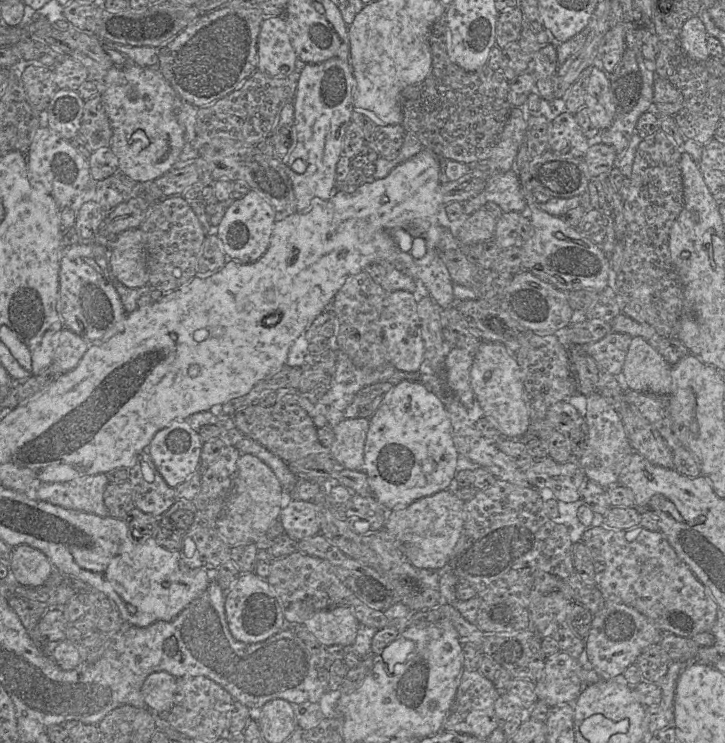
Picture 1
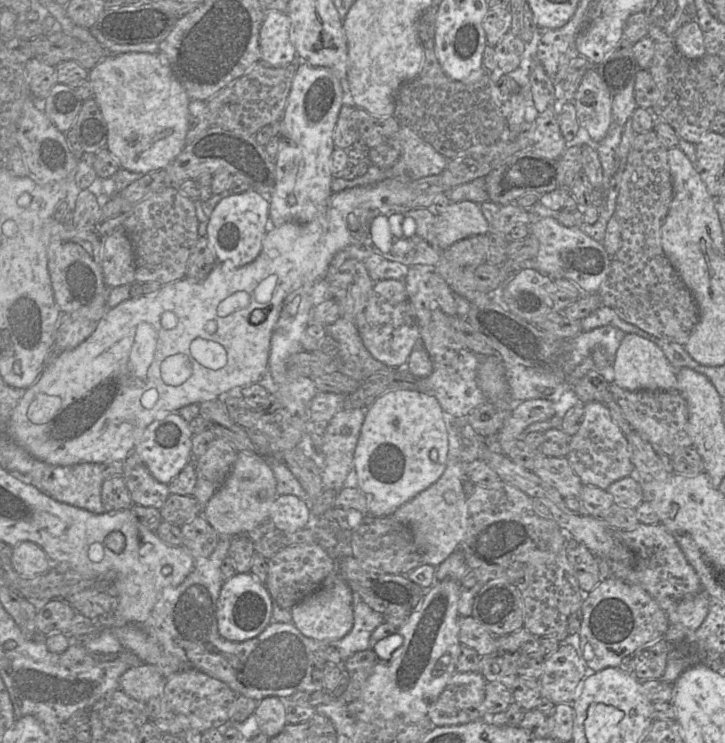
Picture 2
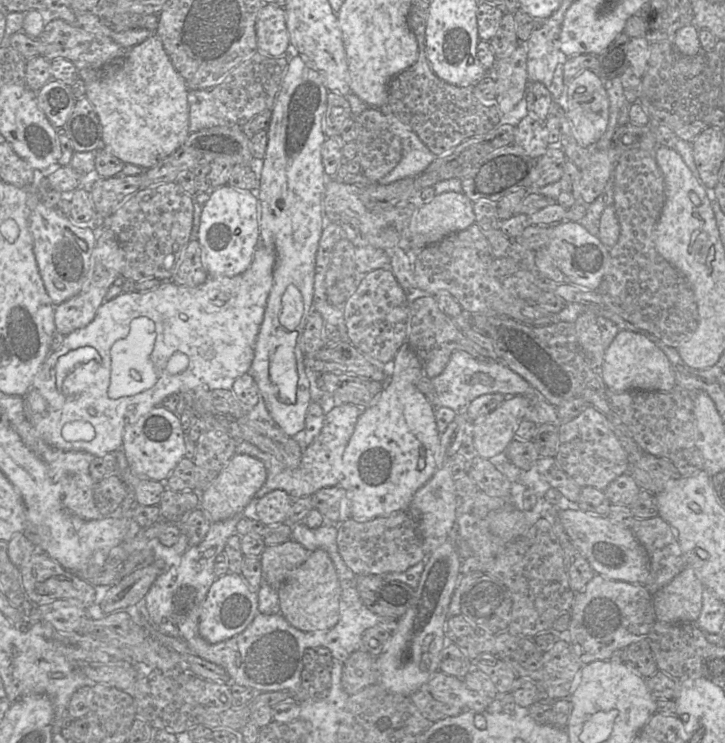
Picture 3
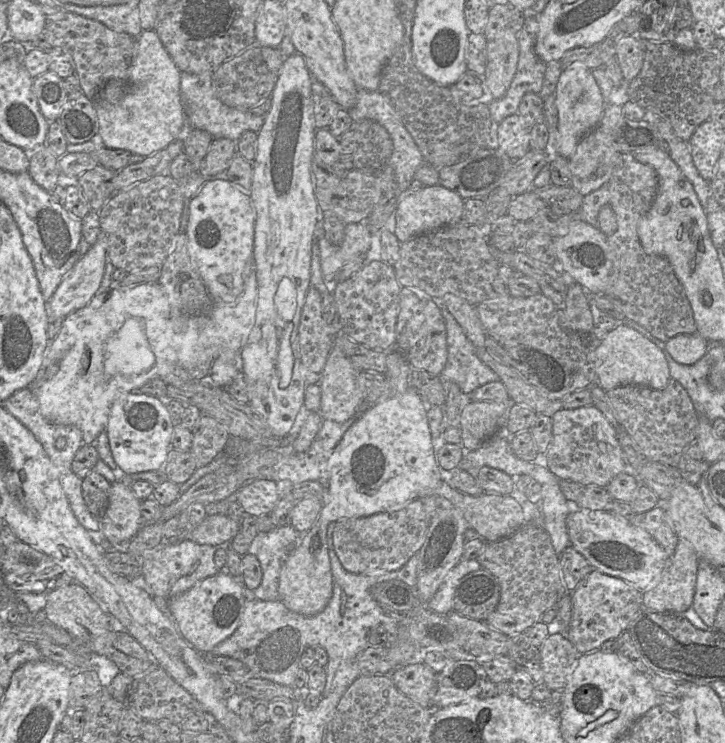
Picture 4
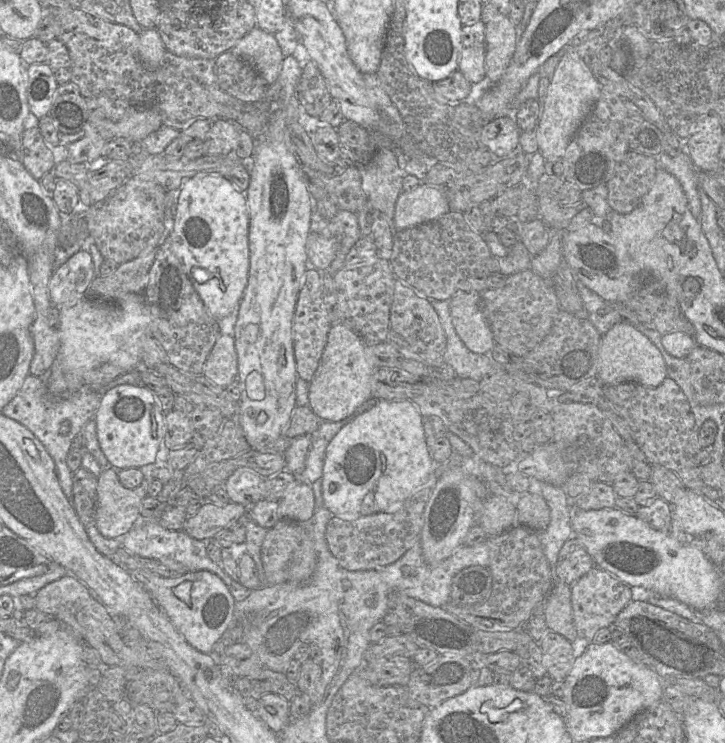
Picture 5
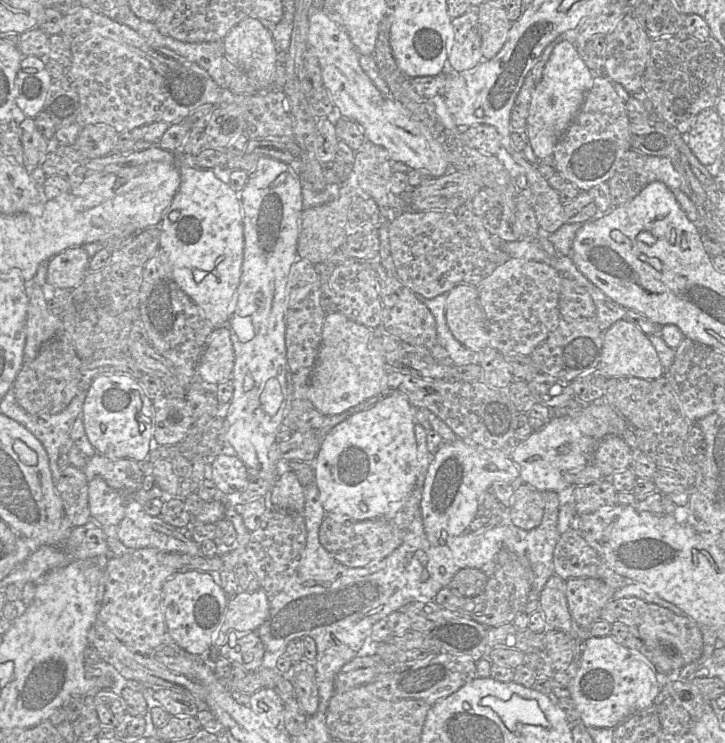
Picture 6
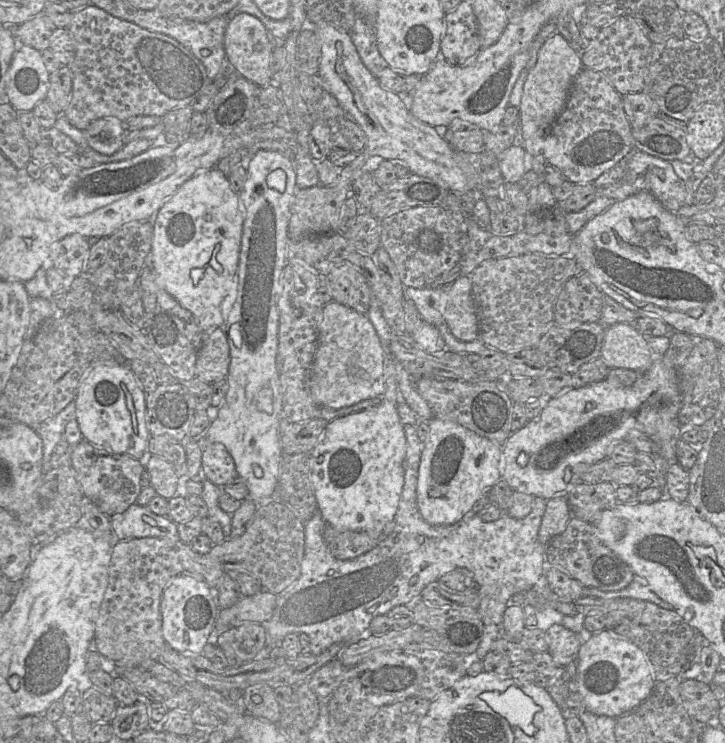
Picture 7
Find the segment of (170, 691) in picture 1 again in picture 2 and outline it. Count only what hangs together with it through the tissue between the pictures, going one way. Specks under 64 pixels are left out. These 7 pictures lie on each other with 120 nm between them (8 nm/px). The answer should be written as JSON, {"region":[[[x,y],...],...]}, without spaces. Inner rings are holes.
{"region":[[[146,663],[126,670],[119,679],[119,689],[128,696],[146,703],[149,699],[161,697],[165,677],[154,666]]]}

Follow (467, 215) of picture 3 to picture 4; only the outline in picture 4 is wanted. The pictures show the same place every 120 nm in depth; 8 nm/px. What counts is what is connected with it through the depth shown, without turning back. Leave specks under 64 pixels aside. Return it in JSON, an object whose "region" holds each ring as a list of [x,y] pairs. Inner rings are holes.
{"region":[[[441,185],[422,186],[417,191],[407,188],[395,211],[394,234],[400,243],[436,230],[444,225],[453,224],[463,217],[464,200],[454,191]]]}

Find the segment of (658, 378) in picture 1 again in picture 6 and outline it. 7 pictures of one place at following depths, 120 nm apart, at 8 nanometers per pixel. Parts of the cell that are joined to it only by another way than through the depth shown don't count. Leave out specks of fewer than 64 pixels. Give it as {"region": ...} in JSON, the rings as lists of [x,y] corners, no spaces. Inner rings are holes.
{"region":[[[625,320],[615,322],[603,335],[598,372],[607,379],[621,376],[633,376],[646,380],[655,380],[664,376],[658,354],[644,334],[636,325]]]}

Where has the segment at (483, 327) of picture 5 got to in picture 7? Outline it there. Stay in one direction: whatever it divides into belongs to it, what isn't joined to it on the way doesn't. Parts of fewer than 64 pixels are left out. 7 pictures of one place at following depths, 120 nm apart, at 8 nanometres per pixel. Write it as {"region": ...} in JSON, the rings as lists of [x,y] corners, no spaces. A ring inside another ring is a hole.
{"region":[[[462,275],[452,283],[444,300],[443,316],[451,334],[458,340],[471,342],[479,338],[470,275]]]}

